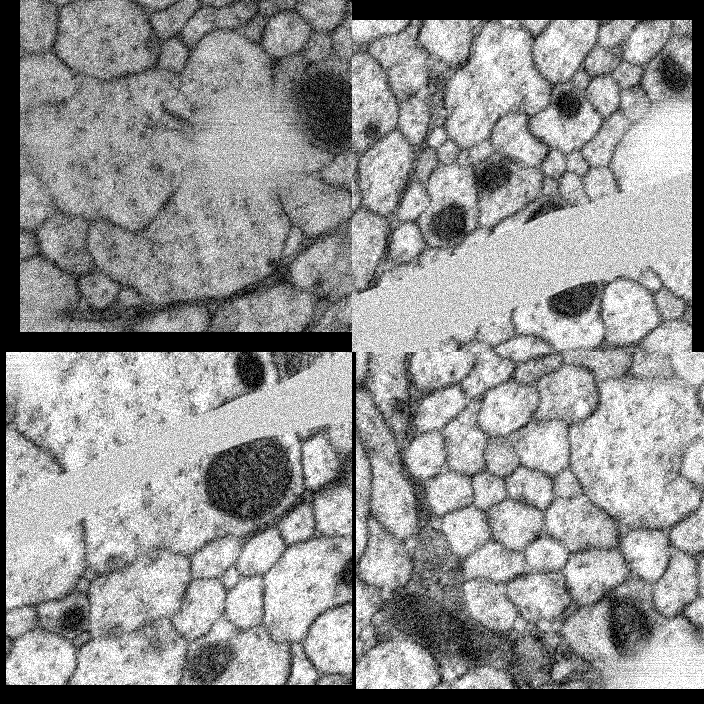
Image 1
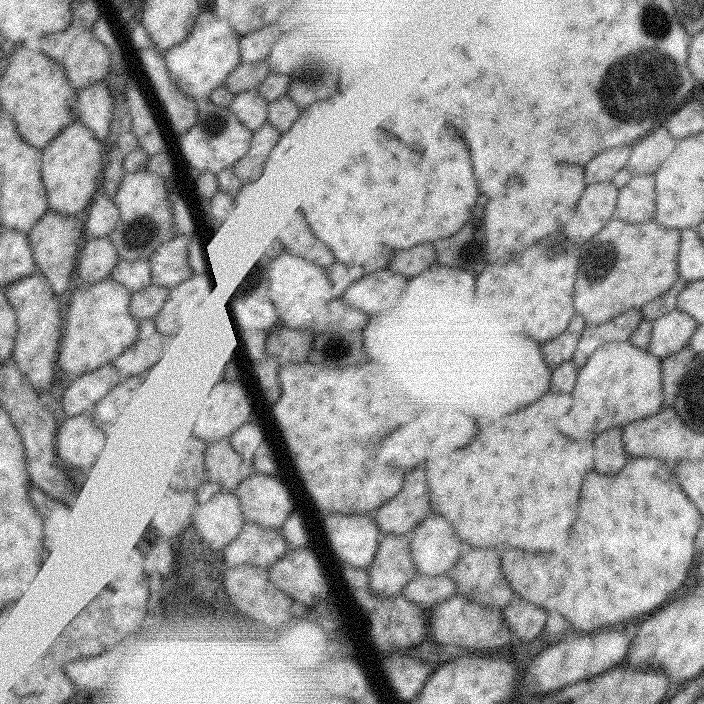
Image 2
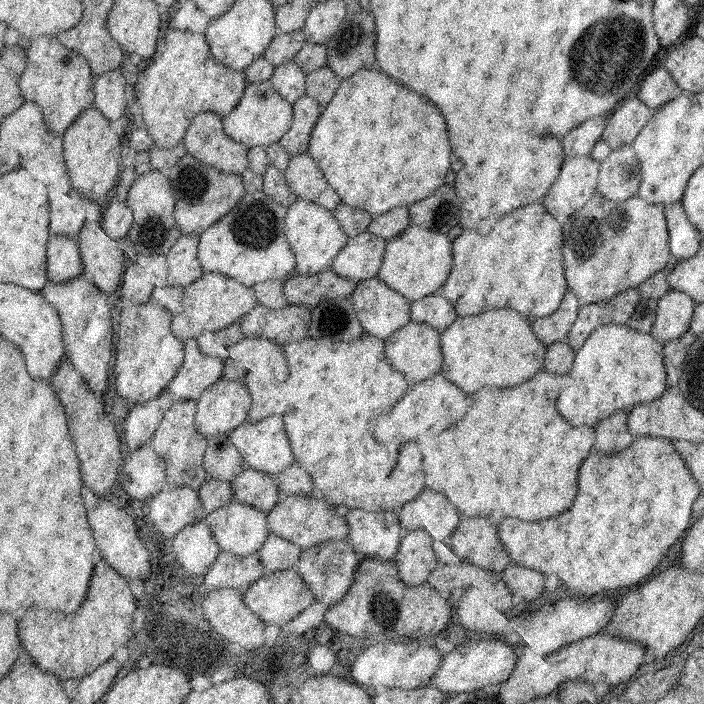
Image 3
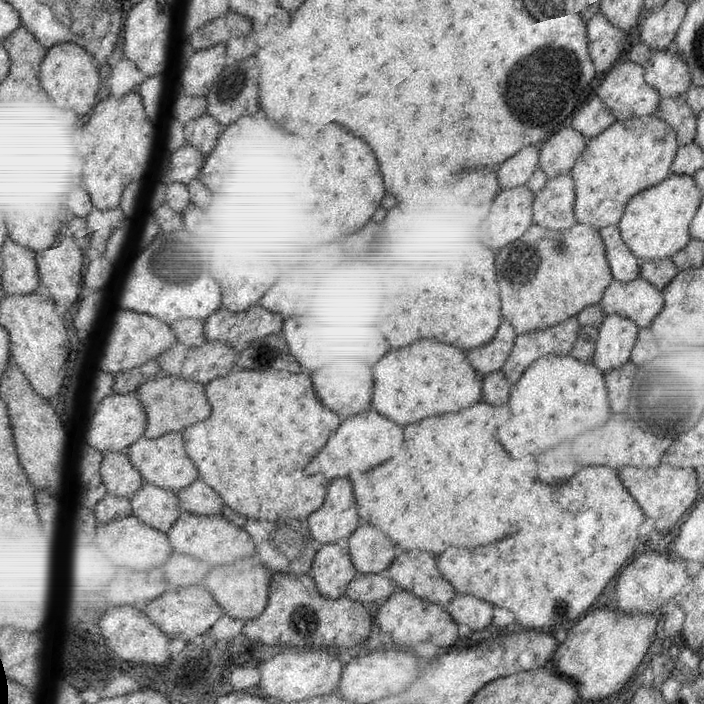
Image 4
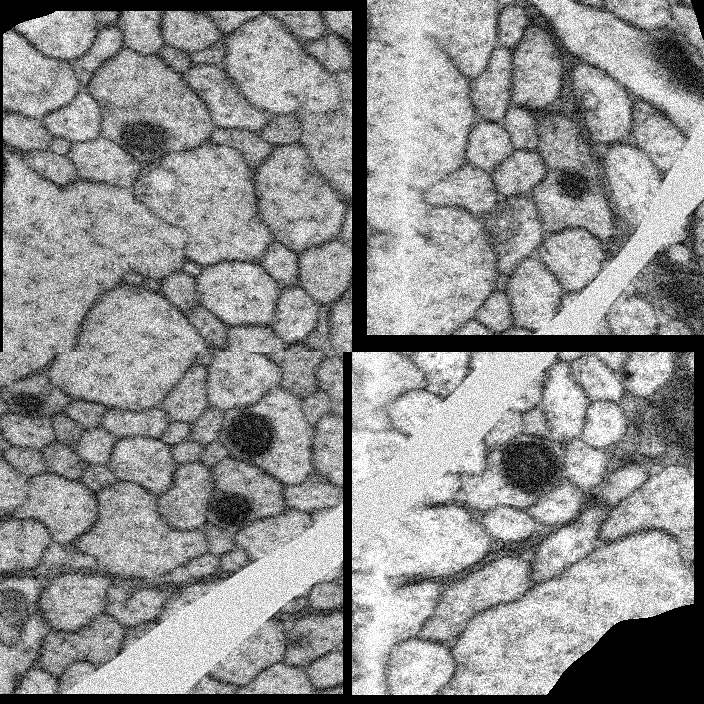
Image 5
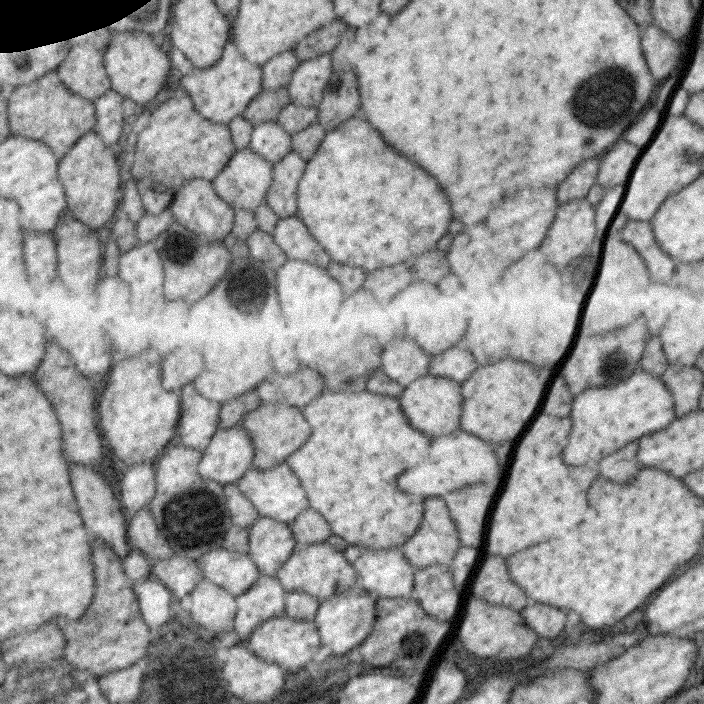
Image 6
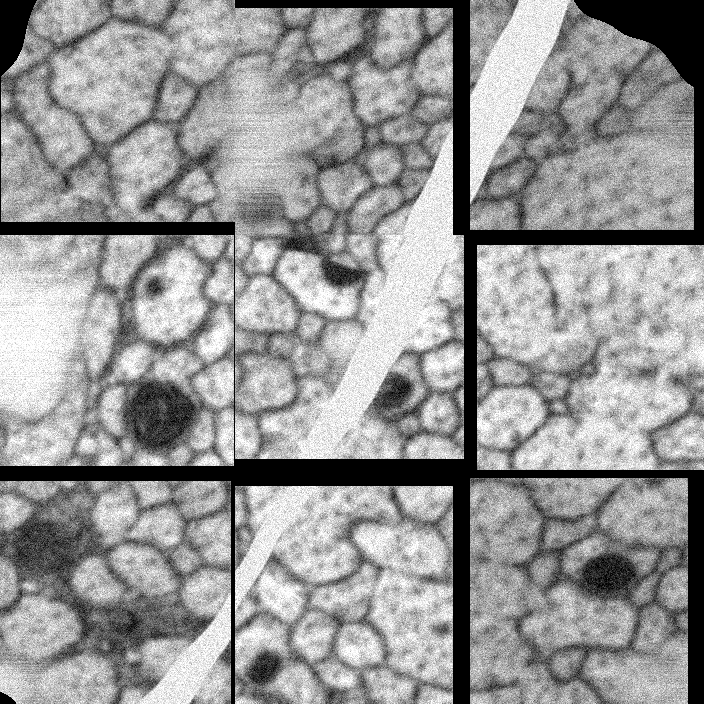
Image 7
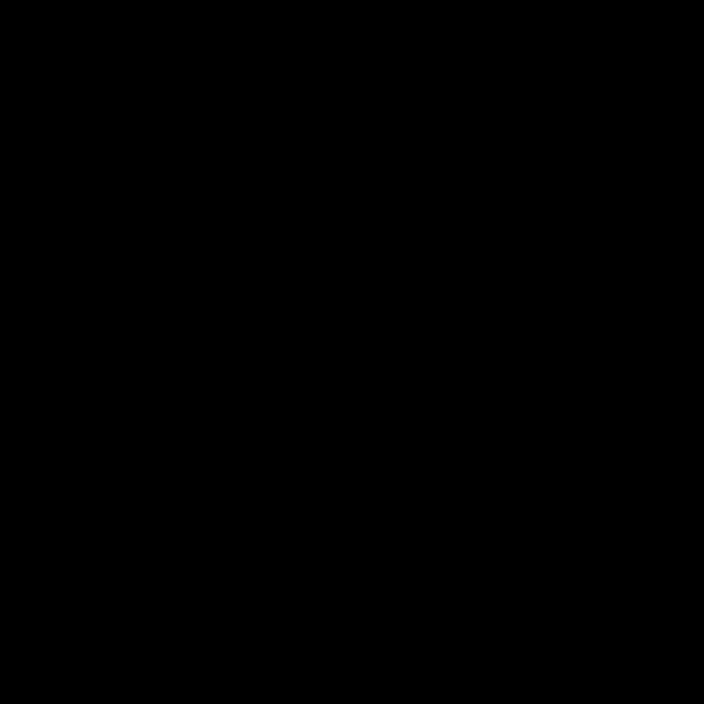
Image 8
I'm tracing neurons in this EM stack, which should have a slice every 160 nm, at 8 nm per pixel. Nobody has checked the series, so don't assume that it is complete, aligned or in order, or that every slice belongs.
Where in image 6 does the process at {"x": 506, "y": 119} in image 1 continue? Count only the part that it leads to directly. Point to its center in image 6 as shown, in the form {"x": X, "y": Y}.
{"x": 196, "y": 207}

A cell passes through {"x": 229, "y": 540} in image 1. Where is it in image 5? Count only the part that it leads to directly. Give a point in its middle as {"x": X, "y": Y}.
{"x": 61, "y": 170}

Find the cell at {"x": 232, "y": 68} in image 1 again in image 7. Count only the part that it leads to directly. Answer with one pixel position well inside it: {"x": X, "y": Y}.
{"x": 575, "y": 617}

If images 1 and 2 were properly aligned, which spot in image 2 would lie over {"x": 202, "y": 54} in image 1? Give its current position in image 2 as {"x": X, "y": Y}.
{"x": 590, "y": 368}

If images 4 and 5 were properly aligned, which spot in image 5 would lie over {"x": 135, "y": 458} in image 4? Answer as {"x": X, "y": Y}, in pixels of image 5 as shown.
{"x": 443, "y": 387}

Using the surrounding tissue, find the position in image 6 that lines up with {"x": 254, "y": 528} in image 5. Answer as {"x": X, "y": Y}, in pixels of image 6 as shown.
{"x": 157, "y": 257}

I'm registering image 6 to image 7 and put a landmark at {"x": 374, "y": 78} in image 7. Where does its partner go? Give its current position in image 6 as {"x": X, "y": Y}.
{"x": 204, "y": 83}

